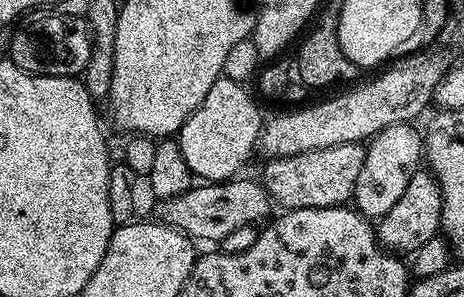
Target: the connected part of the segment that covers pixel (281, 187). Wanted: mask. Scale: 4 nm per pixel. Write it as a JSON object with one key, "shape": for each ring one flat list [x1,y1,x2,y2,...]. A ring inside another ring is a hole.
{"shape":[[362,142,333,145,297,156,272,158,263,164,261,184,270,198,283,209,306,207,342,207,352,198,355,178,363,164]]}

